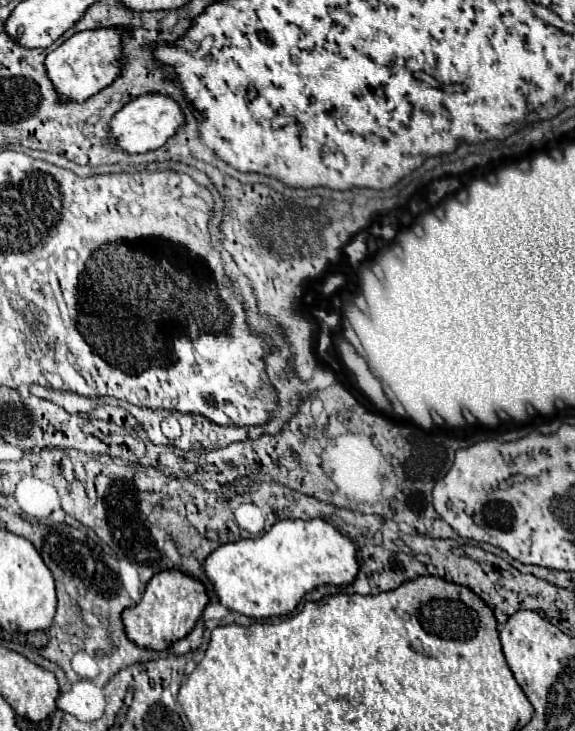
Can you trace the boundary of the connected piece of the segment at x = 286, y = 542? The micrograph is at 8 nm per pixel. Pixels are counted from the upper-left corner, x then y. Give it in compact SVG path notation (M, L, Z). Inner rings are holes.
M278 520L266 534L258 538L242 538L238 542L220 544L204 558L202 570L212 582L214 592L224 608L250 618L270 618L290 614L298 606L300 598L320 584L350 584L358 574L358 560L354 542L342 536L326 520Z

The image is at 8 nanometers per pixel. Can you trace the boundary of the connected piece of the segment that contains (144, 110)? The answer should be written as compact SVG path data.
M146 94L128 102L120 112L116 112L116 116L112 116L112 120L108 122L108 132L116 140L120 150L128 154L146 154L164 146L166 140L174 136L182 124L184 116L172 98L162 94Z

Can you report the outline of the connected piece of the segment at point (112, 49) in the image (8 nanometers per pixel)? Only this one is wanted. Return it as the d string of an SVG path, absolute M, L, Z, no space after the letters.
M96 28L70 36L64 40L54 52L50 52L44 60L48 80L58 92L60 100L68 102L84 102L104 86L112 84L120 76L118 58L122 56L122 32L116 28Z

